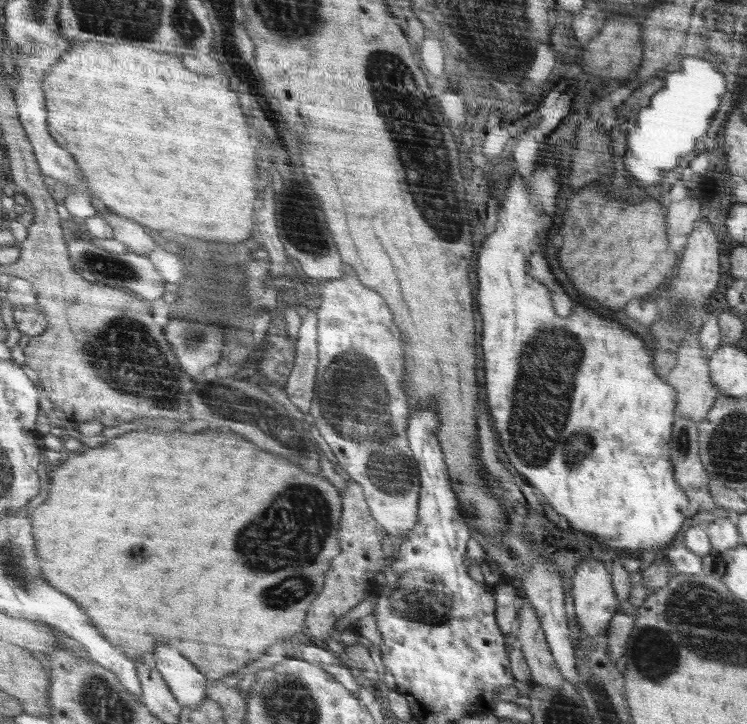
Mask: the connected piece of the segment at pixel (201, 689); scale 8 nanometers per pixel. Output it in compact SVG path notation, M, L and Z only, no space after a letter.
M160 644L156 650L158 670L171 685L172 693L184 707L196 708L205 699L208 680L196 670L188 658L184 658L178 648L170 644Z

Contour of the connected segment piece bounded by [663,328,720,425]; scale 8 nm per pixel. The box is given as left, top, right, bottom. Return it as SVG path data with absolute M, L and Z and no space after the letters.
M689 328L689 332L678 350L674 368L663 377L663 380L674 385L675 391L678 392L677 420L688 419L688 421L699 425L702 420L707 419L708 411L711 410L715 400L720 396L718 387L710 380L708 359L707 353L703 352L698 332L693 332Z

